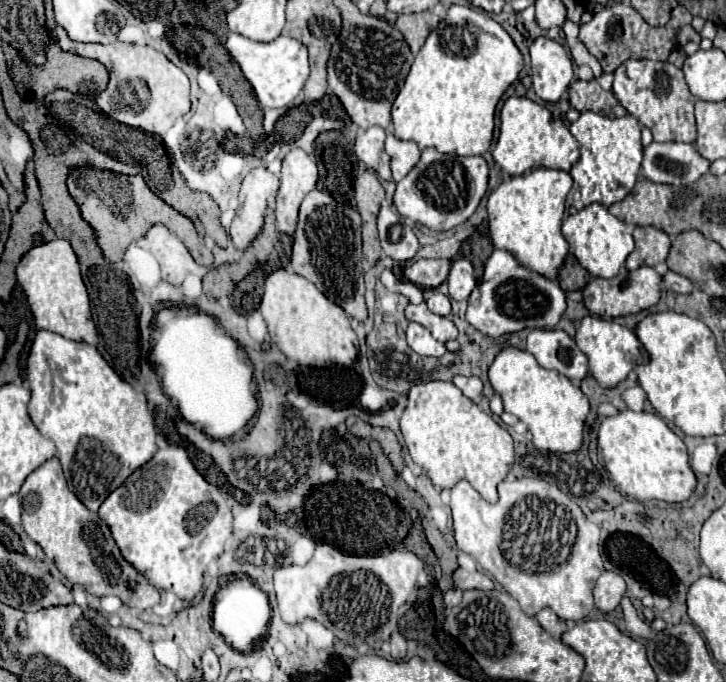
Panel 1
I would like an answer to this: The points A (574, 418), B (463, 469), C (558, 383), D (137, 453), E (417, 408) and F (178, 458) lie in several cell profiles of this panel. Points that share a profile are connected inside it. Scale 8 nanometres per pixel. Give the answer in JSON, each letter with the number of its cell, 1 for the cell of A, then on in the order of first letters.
{"A":1,"B":2,"C":1,"D":3,"E":2,"F":4}

